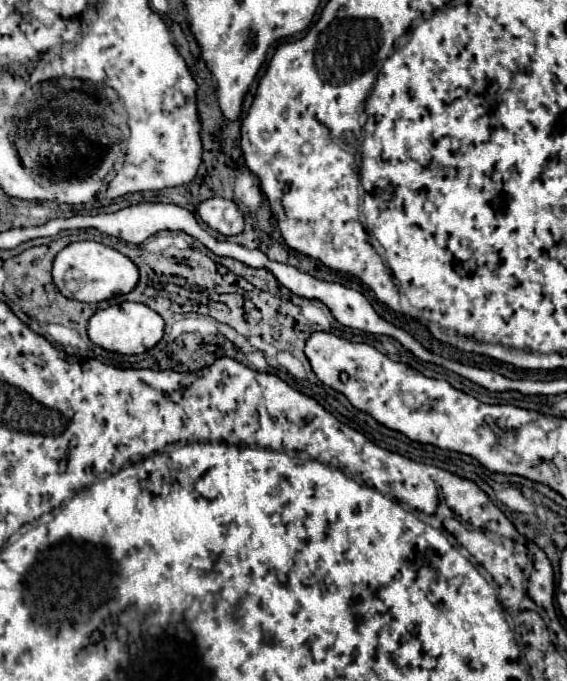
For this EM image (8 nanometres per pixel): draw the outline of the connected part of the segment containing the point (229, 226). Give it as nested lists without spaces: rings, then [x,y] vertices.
[[[211,197],[197,207],[199,217],[211,229],[219,231],[225,237],[239,235],[243,231],[243,213],[237,203],[227,201],[223,197]]]

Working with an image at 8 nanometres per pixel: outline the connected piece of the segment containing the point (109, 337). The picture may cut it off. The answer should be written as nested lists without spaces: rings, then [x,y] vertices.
[[[121,303],[121,305],[111,305],[103,311],[97,311],[89,319],[89,339],[113,353],[121,355],[139,355],[149,349],[153,349],[161,337],[163,337],[163,319],[159,313],[149,309],[143,303]]]

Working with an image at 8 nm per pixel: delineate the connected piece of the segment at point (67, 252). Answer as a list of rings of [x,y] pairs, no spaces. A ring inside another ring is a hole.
[[[79,241],[67,245],[53,261],[53,281],[67,299],[77,299],[83,303],[107,301],[115,295],[123,295],[135,289],[139,283],[137,265],[121,255],[119,251],[97,243],[97,241]]]

